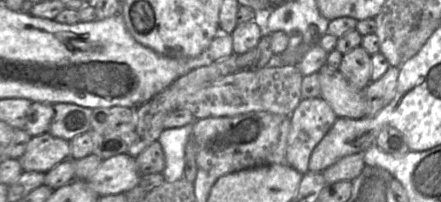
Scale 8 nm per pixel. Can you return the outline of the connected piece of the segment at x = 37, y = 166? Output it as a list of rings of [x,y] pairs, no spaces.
[[[49,132],[32,137],[25,153],[18,159],[24,172],[47,173],[70,158],[70,141],[52,136]]]

